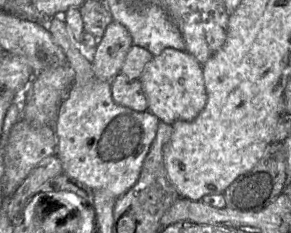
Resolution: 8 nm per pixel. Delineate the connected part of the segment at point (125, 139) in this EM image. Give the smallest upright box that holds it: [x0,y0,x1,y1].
[43,16,159,198]

